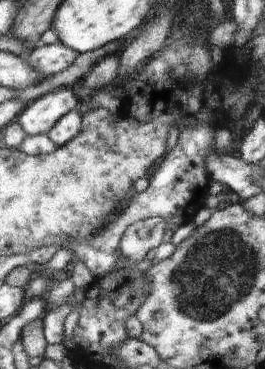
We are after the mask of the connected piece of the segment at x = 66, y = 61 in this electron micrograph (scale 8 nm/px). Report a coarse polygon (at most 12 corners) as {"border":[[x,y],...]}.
{"border":[[58,41],[25,57],[48,77],[67,70],[78,53]]}

